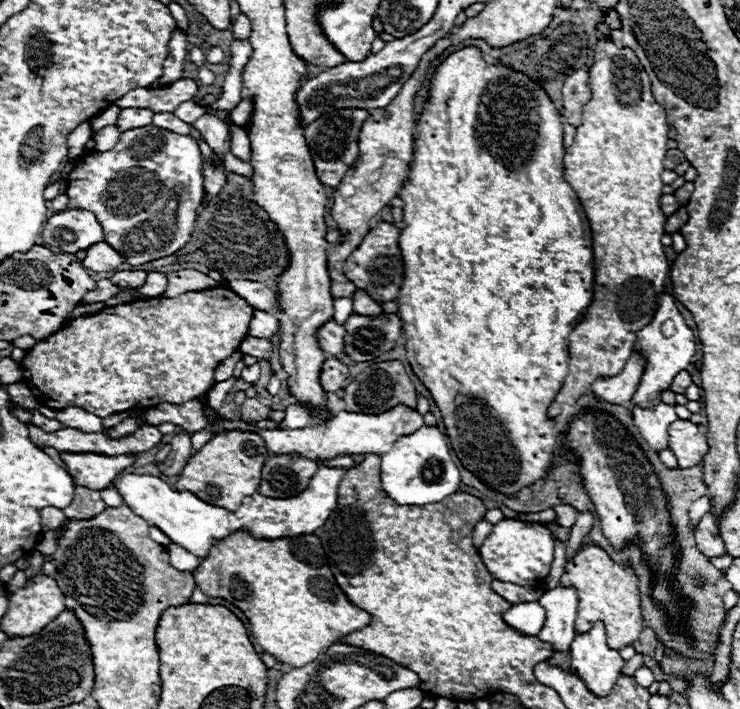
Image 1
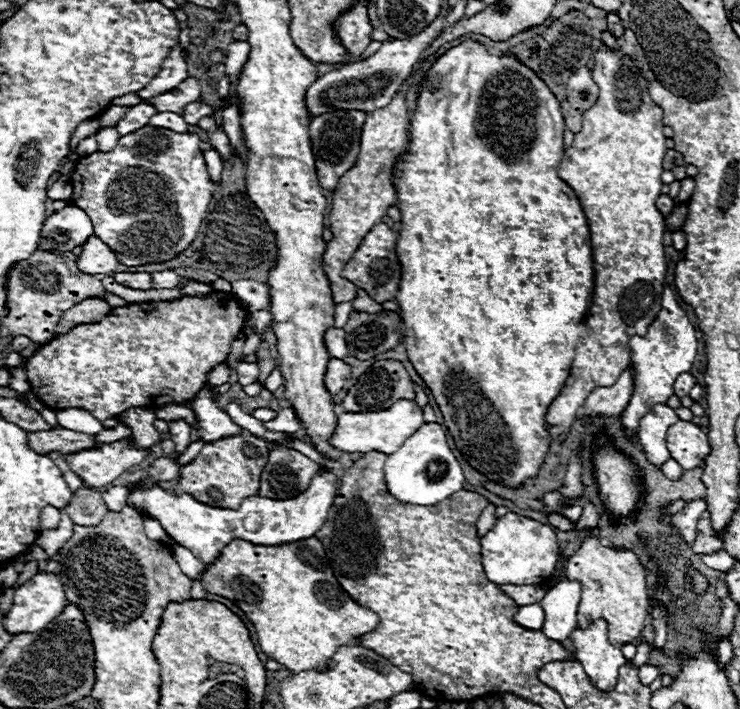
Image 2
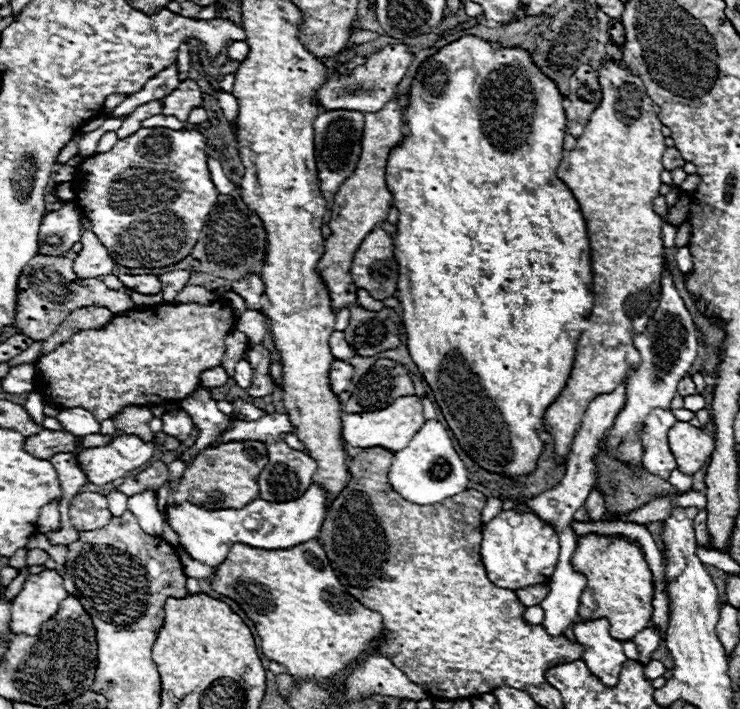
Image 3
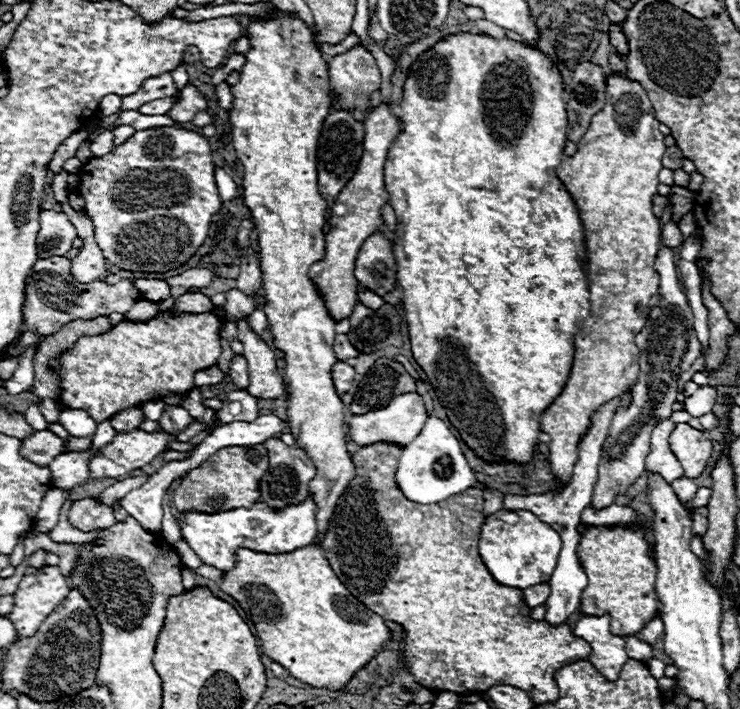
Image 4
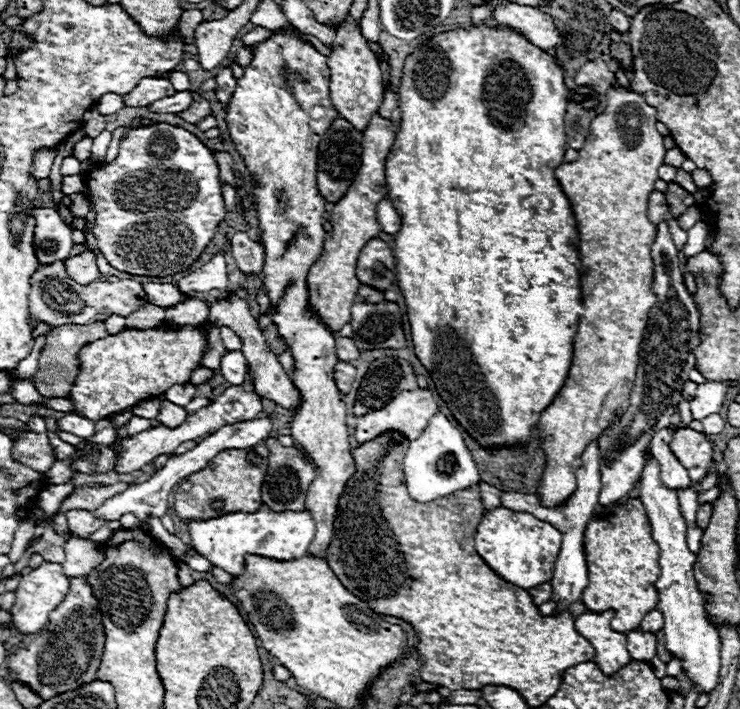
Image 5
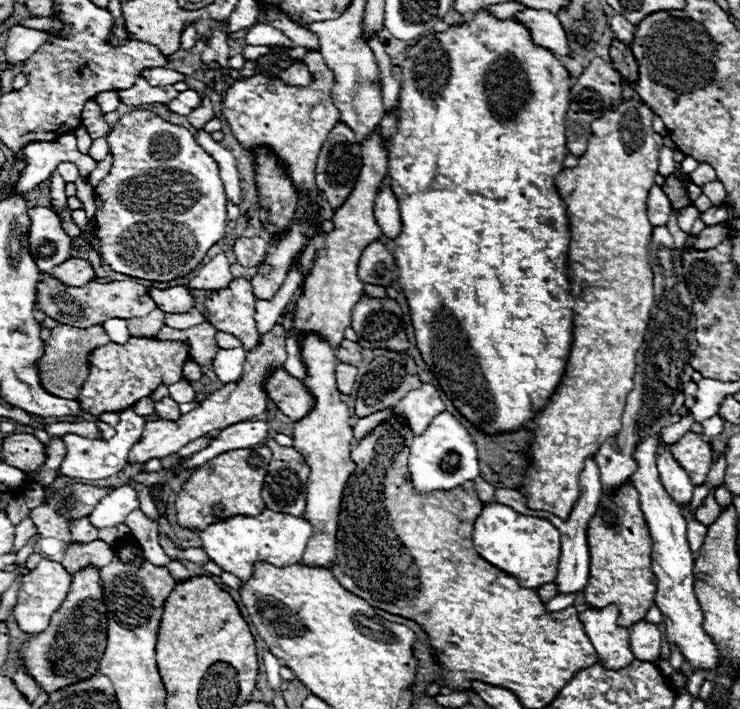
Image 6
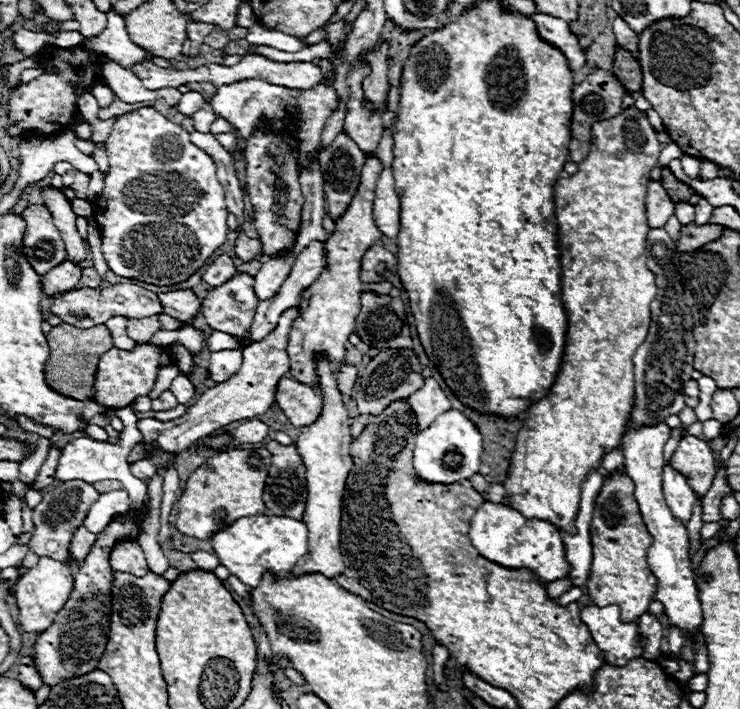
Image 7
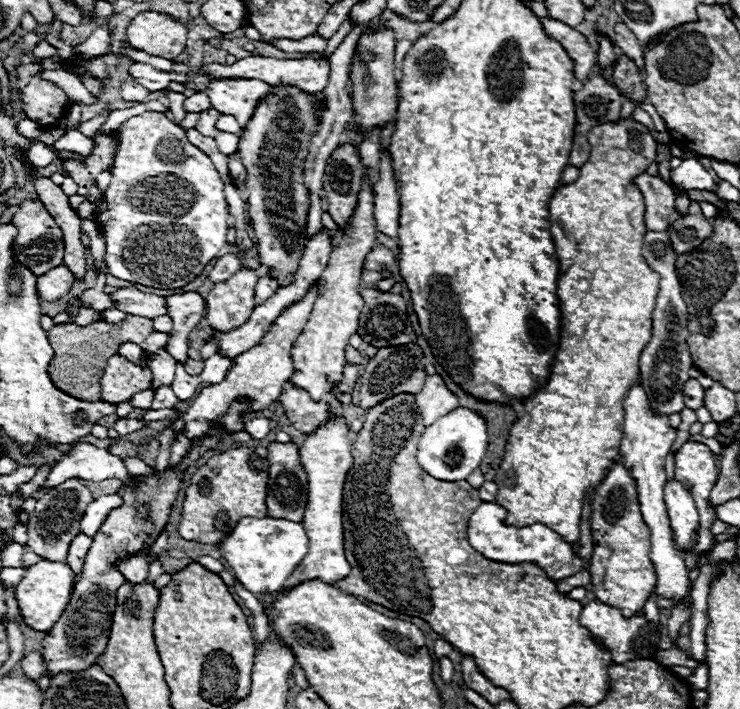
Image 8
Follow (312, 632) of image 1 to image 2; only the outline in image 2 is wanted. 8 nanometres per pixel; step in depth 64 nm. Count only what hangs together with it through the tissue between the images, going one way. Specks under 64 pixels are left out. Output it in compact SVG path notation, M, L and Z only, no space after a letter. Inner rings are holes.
M318 538L292 542L288 546L252 546L252 542L244 540L230 542L224 548L224 554L212 566L206 566L200 582L208 592L224 596L244 610L256 628L262 652L266 652L268 658L284 664L292 674L314 668L320 672L328 670L328 660L332 660L340 646L356 644L360 636L372 632L380 622L376 612L362 608L340 588Z

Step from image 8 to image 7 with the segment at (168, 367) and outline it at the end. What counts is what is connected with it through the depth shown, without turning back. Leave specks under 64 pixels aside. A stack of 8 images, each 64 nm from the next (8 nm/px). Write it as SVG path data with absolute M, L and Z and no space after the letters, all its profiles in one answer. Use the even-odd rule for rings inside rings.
M170 364L170 366L162 366L160 370L158 370L158 376L156 376L156 384L154 384L154 388L152 388L152 392L150 392L150 398L154 400L154 398L158 398L164 390L168 390L170 388L170 384L172 384L172 380L176 378L176 374L178 374L180 370L178 370L178 366L176 364Z

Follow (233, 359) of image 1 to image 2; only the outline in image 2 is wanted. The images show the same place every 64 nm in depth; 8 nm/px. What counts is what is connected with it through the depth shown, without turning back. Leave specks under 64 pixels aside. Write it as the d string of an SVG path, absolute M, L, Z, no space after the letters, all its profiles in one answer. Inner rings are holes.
M220 364L212 372L208 372L208 386L214 388L214 386L220 386L220 384L226 384L228 378L230 378L230 368L226 364Z

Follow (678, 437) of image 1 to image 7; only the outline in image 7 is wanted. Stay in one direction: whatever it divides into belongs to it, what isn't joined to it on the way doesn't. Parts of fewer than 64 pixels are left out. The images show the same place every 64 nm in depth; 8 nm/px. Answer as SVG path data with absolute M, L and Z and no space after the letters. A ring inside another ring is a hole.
M684 436L672 456L672 466L682 476L686 476L694 494L704 498L716 476L716 460L712 448L696 436Z

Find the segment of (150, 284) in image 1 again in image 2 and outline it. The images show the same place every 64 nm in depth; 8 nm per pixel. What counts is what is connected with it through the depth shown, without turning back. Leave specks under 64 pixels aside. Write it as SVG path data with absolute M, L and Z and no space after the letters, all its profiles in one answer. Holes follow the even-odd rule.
M166 270L166 272L154 272L152 274L152 282L154 282L154 288L166 288L166 290L172 290L180 284L180 274L176 274L174 270Z

